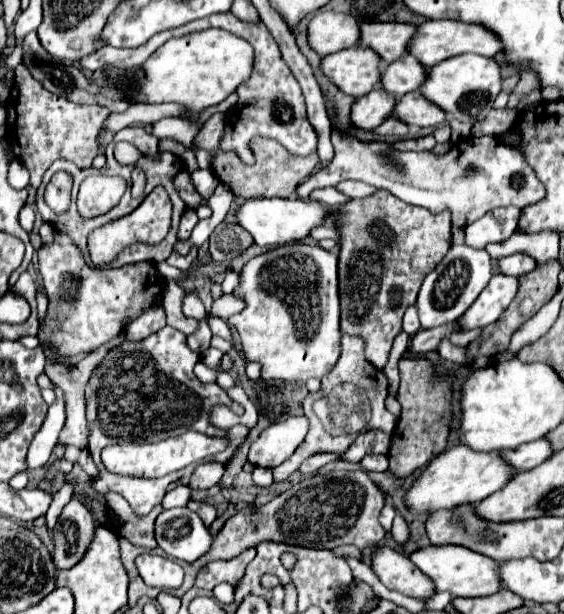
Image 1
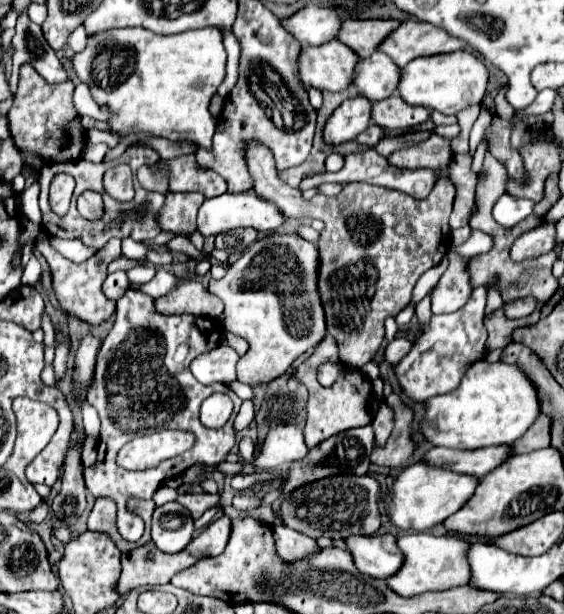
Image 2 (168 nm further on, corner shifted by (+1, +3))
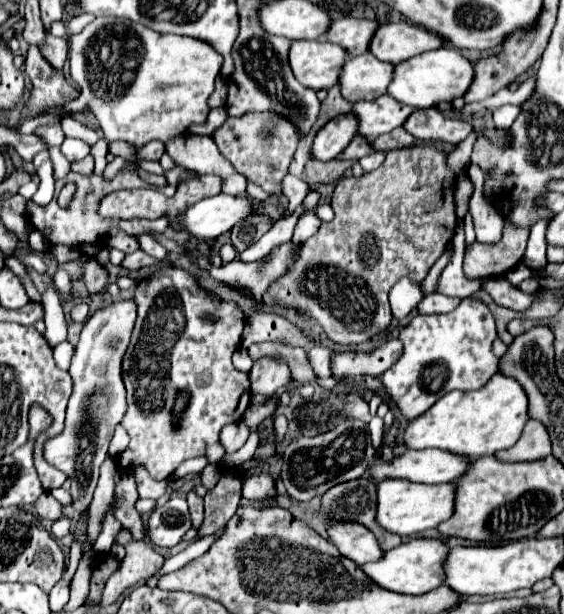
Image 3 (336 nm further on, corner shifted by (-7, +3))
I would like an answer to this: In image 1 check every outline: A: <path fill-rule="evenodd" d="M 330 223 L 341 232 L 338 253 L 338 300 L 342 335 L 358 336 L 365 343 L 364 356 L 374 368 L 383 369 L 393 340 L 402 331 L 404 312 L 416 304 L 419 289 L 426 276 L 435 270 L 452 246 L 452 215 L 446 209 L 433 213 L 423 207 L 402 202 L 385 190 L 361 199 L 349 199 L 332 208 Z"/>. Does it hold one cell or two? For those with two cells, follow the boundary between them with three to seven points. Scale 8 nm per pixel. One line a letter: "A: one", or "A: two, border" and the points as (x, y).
A: one

